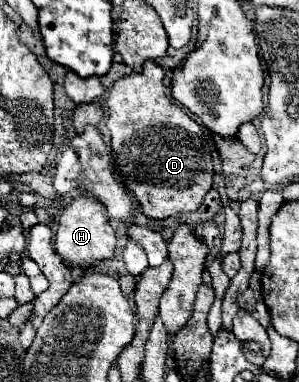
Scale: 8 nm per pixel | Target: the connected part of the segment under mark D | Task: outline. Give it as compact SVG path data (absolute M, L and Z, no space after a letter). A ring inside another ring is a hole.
M146 61L140 73L132 73L114 83L108 93L108 129L112 133L112 155L114 167L124 187L136 197L140 211L148 219L166 219L170 215L196 211L204 195L212 189L212 133L190 119L176 103L164 93L164 69L154 61Z

